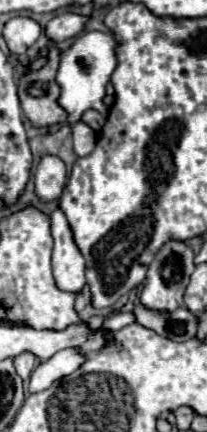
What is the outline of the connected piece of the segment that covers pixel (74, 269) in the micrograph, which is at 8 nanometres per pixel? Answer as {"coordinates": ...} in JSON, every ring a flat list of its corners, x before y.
{"coordinates":[[56,208,52,212,52,272,58,290,80,294,86,280,84,280,84,256,76,250,72,242,72,230,68,230,68,222,64,212]]}

